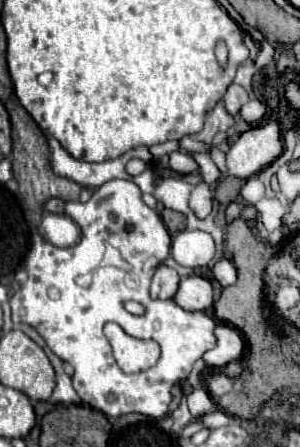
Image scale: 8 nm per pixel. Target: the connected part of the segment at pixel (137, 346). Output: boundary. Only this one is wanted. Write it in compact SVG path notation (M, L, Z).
M109 322L105 326L105 336L113 346L115 362L125 374L135 374L143 372L159 360L159 344L151 340L139 340L133 336L127 336L125 330L121 330L119 324Z

